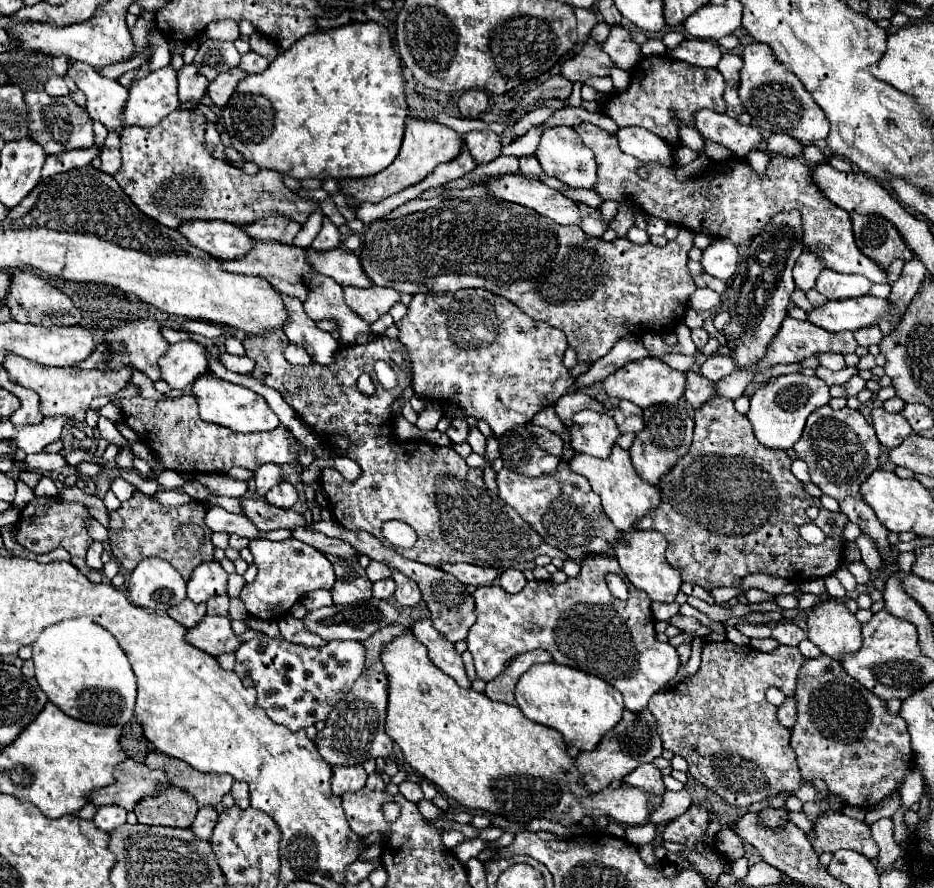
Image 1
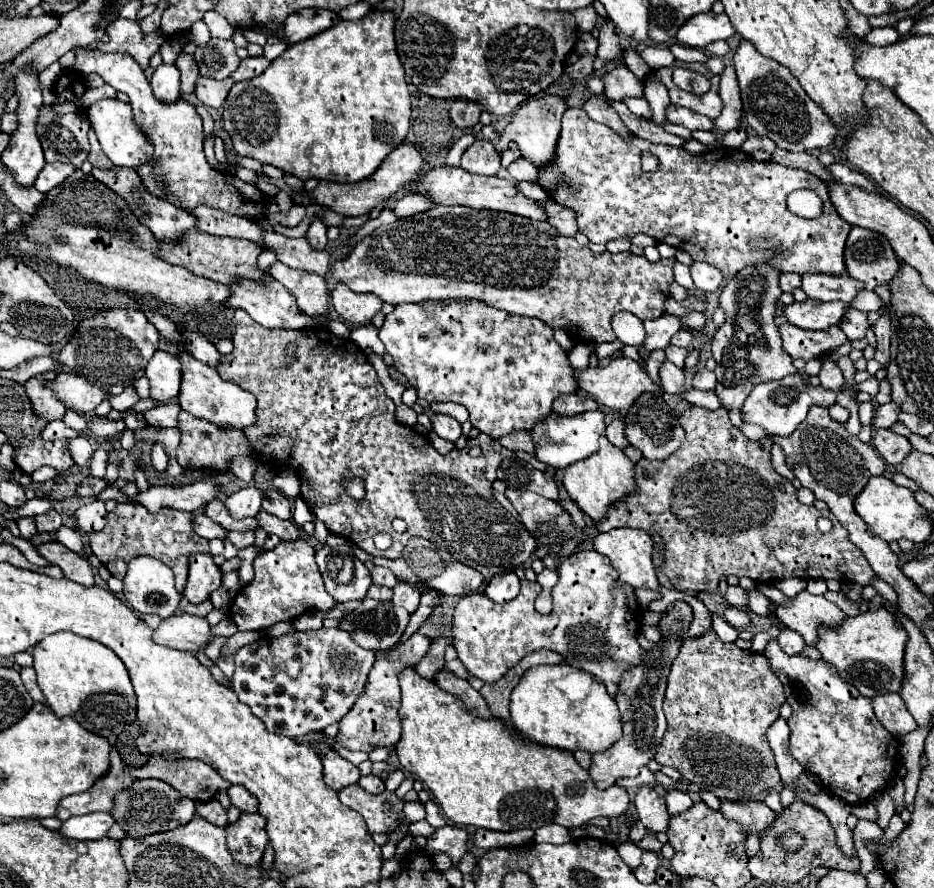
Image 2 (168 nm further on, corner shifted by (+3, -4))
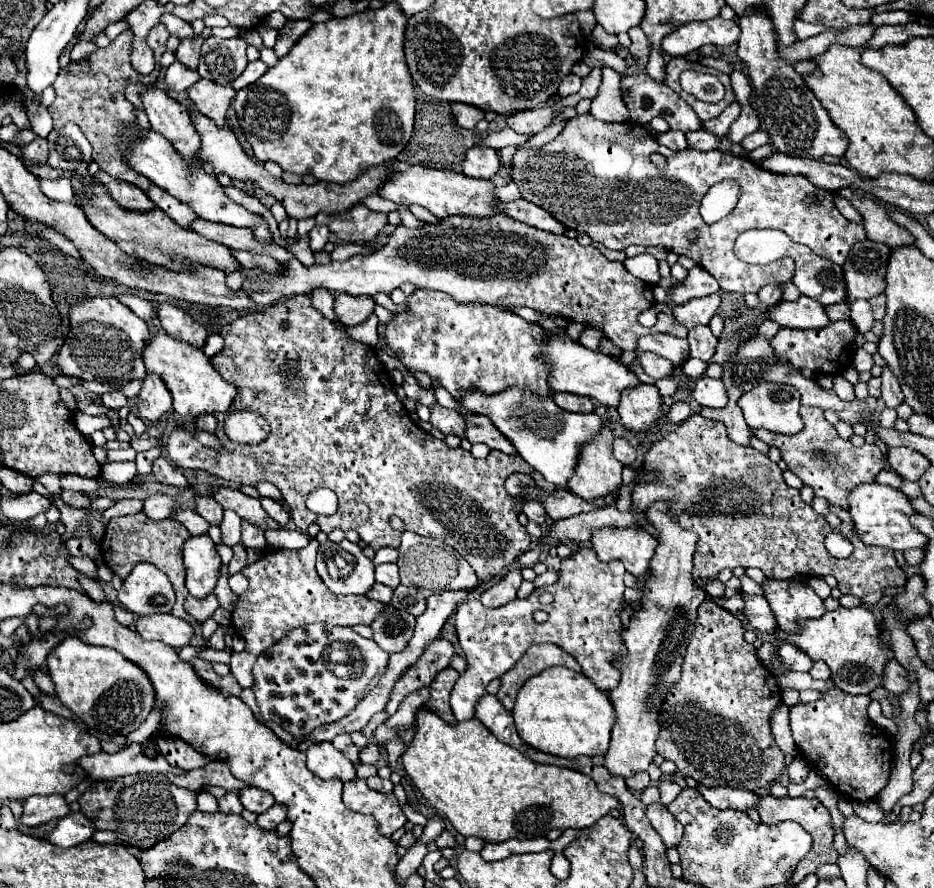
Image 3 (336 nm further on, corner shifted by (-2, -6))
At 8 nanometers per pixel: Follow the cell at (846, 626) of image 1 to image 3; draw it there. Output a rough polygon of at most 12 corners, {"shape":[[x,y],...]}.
{"shape":[[767,578],[761,588],[779,628],[827,612],[805,582]]}

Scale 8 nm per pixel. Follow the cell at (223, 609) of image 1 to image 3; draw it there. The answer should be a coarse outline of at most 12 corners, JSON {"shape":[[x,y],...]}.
{"shape":[[243,544],[233,548],[235,556],[229,562],[229,574],[239,572],[247,564]]}

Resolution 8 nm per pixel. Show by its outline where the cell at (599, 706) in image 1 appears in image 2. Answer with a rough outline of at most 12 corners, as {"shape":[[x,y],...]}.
{"shape":[[568,664],[526,670],[514,728],[568,752],[622,734],[616,700]]}

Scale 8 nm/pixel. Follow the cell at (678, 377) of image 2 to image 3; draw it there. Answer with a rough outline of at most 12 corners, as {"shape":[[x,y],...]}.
{"shape":[[639,352],[645,374],[667,378],[675,368],[669,360]]}

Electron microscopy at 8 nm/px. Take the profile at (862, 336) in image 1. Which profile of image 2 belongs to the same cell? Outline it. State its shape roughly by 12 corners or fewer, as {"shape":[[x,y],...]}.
{"shape":[[850,308],[840,328],[848,340],[866,338],[866,312]]}

